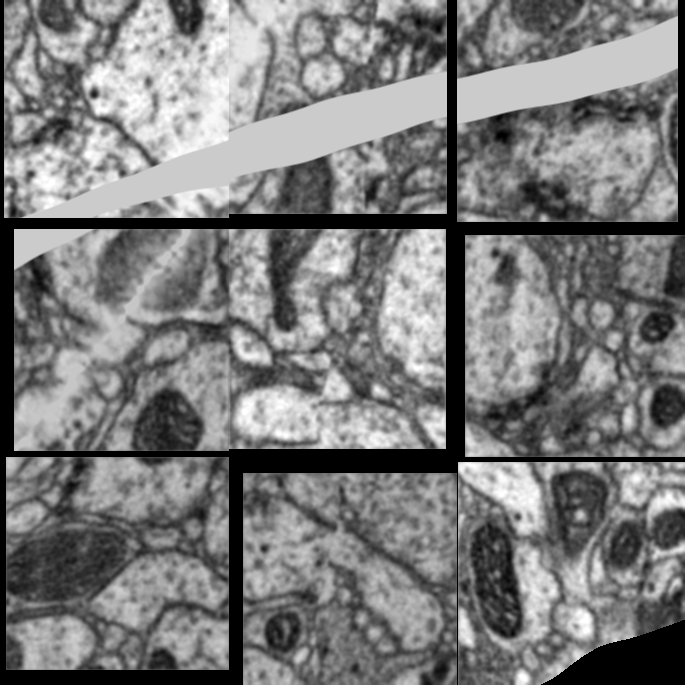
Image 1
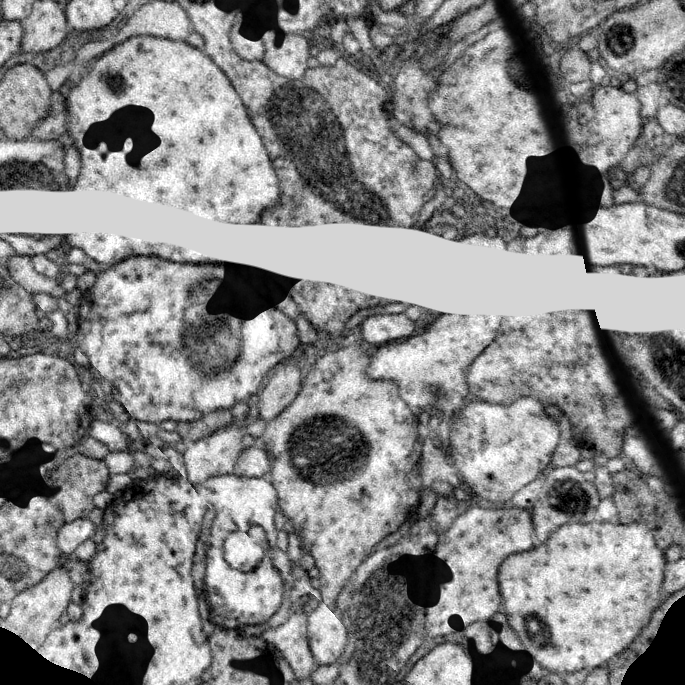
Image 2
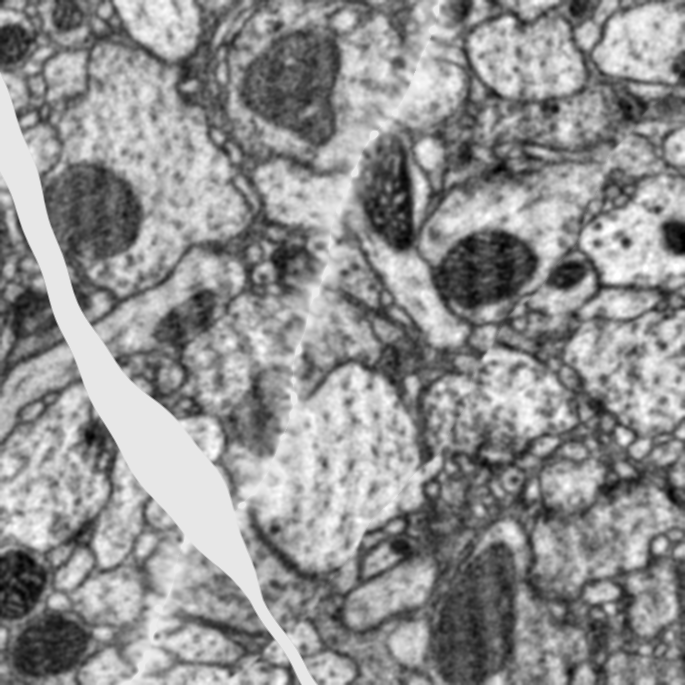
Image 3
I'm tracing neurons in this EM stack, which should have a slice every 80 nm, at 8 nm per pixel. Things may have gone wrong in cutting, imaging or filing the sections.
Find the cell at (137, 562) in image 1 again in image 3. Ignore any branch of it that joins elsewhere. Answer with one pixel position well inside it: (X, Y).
(541, 63)

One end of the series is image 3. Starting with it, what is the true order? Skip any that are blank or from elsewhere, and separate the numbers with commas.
3, 2, 1

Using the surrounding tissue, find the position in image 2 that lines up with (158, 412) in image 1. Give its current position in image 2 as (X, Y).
(313, 447)

